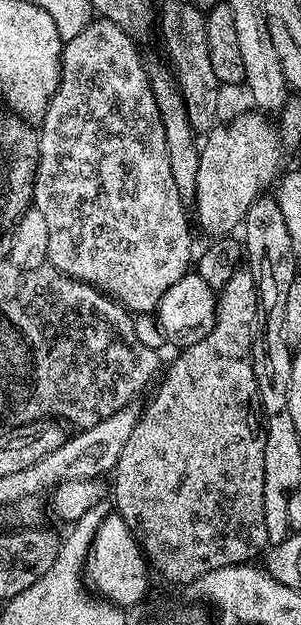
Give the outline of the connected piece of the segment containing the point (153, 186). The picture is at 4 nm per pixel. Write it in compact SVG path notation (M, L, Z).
M98 17L96 20L89 22L87 28L83 28L83 32L79 32L79 36L68 39L61 48L61 83L57 86L55 96L51 100L51 104L47 108L44 118L39 123L39 164L37 165L37 175L35 176L35 184L33 185L33 201L32 205L39 211L43 212L43 216L47 220L47 259L48 265L55 267L60 274L65 274L68 278L76 278L78 282L86 282L88 286L96 286L102 294L112 295L116 301L120 302L126 310L134 315L140 314L152 315L157 309L159 300L163 296L163 292L167 292L167 288L171 288L171 284L175 284L175 280L182 278L184 274L190 273L191 267L195 262L195 250L193 254L193 234L189 231L189 222L191 226L191 218L185 215L187 210L186 203L182 202L179 196L179 188L175 184L174 178L171 176L171 164L167 164L167 140L163 140L163 120L159 120L159 108L155 108L155 96L151 96L151 84L149 77L145 71L145 62L141 54L137 51L138 43L129 35L123 32L123 28L119 28L115 23L110 22L108 18Z

